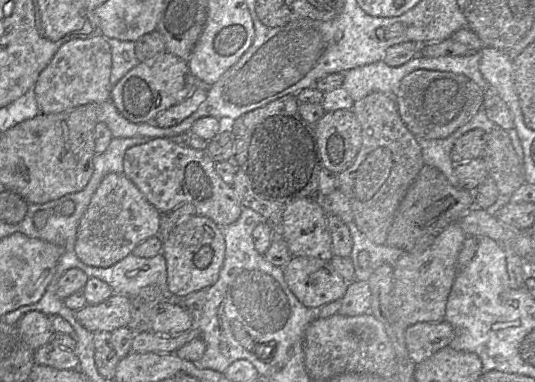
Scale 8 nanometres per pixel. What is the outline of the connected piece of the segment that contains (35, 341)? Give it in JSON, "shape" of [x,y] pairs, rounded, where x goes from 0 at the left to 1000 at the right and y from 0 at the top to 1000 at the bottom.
{"shape":[[[71,814],[47,822],[30,853],[43,890],[62,916],[93,898],[103,874],[93,830]]]}

